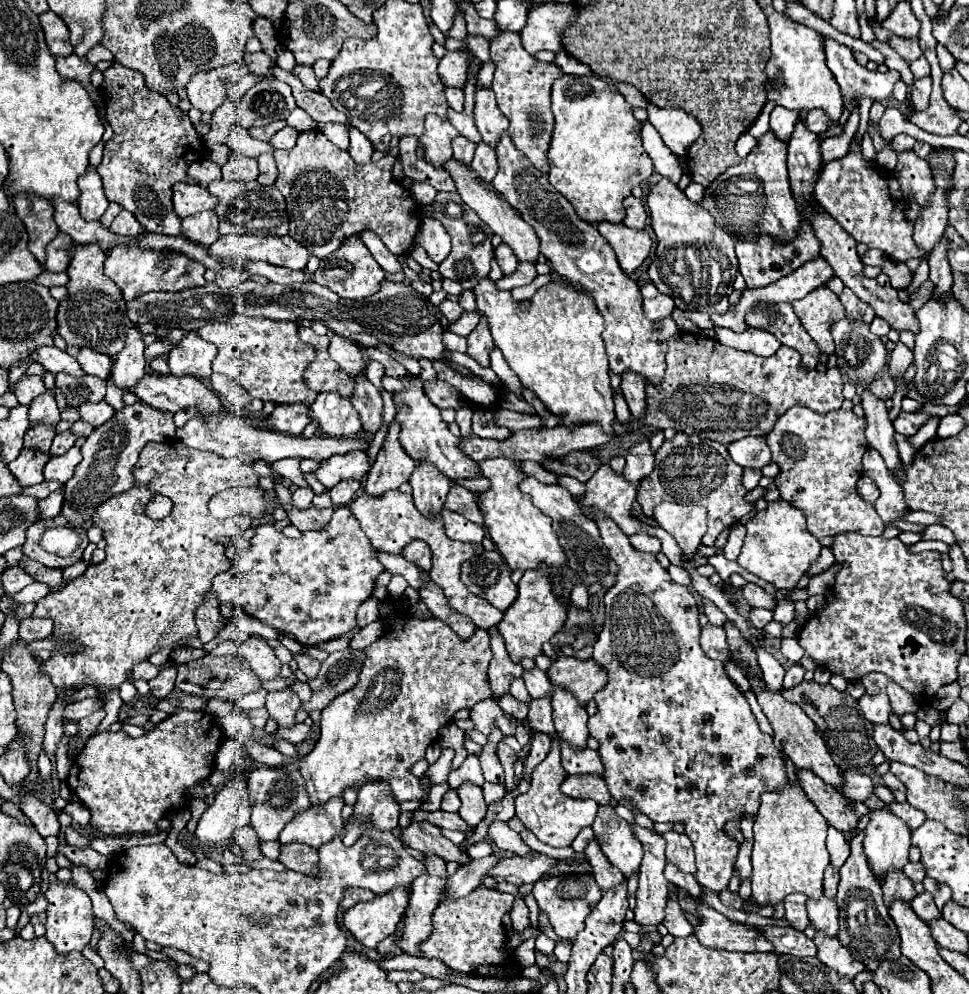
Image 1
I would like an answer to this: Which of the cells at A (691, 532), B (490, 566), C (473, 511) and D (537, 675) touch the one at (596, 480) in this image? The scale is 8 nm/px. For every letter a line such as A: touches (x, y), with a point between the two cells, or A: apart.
A: touches (663, 529)
B: apart
C: apart
D: apart

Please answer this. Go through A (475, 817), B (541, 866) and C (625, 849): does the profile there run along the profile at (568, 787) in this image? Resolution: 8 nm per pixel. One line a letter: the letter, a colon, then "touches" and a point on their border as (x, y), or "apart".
A: apart
B: apart
C: touches (605, 804)

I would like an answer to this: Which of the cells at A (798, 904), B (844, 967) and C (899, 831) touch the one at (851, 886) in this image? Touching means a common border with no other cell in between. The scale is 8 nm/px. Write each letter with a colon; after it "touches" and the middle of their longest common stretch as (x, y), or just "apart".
A: apart
B: touches (850, 953)
C: touches (867, 860)

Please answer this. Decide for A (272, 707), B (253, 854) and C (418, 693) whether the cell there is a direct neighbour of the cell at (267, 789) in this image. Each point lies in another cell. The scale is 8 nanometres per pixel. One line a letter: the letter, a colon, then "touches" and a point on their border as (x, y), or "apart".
A: apart
B: touches (254, 832)
C: touches (299, 774)

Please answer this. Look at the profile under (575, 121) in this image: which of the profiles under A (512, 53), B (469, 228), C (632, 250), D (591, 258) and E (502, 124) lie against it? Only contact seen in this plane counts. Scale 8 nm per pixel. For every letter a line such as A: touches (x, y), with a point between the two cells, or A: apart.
A: touches (553, 120)
B: apart
C: touches (609, 222)
D: touches (569, 201)
E: apart

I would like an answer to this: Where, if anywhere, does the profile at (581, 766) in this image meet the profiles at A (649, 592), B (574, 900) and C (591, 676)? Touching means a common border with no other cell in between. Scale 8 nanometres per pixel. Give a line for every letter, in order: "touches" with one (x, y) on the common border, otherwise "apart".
A: touches (602, 762)
B: apart
C: apart

